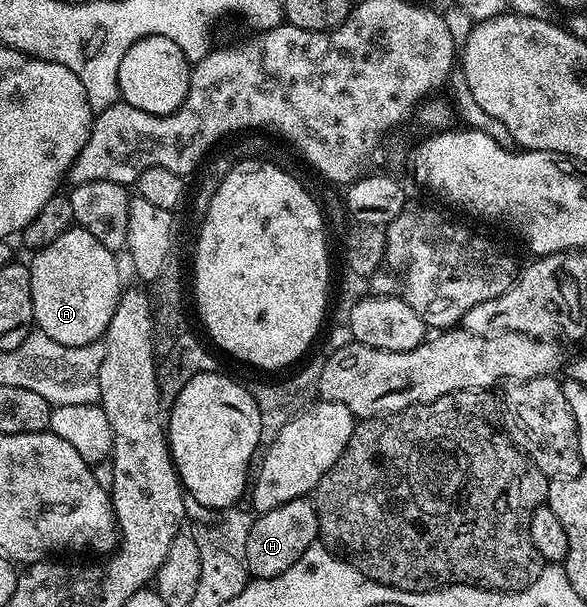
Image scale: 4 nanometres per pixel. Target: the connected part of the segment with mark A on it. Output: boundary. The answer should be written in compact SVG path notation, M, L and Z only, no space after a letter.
M72 227L32 257L31 294L38 332L65 347L81 347L100 340L107 332L109 319L113 319L113 311L117 311L121 292L116 254L97 243L89 231Z

